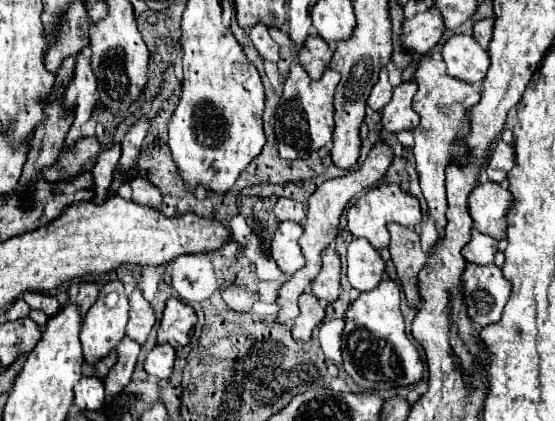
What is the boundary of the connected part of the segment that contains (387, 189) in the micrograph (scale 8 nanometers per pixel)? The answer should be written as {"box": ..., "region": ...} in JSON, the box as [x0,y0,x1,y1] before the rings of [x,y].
{"box":[346,184,422,250],"region":[[[380,184],[378,188],[362,194],[350,204],[346,216],[348,216],[348,230],[352,232],[352,236],[366,238],[376,250],[382,250],[388,246],[390,232],[386,226],[390,222],[402,224],[406,228],[414,228],[416,224],[420,224],[420,218],[422,218],[418,200],[410,192],[402,190],[398,184]]]}

